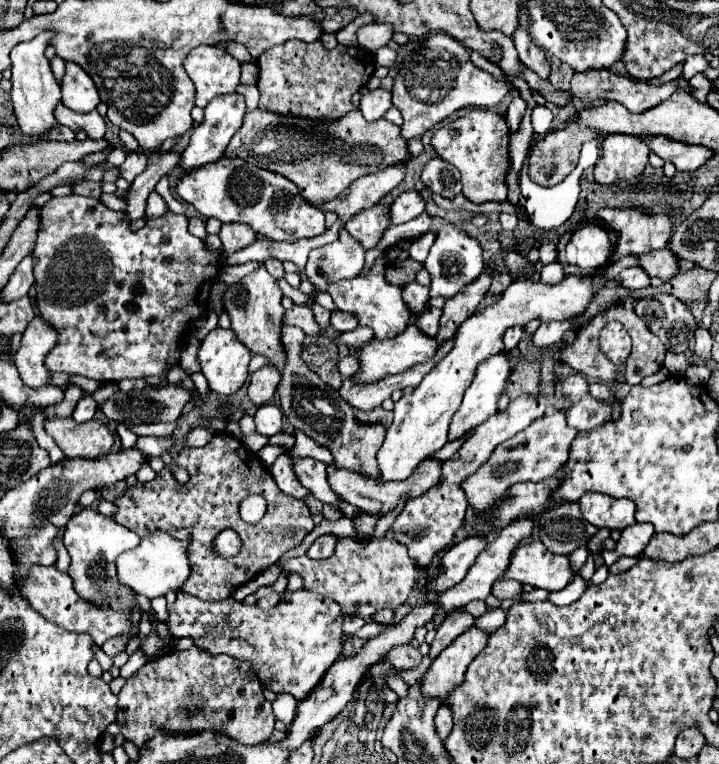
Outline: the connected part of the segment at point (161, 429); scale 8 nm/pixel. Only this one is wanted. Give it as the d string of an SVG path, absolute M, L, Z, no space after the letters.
M149 424L149 426L129 426L137 436L169 436L175 430L175 424Z

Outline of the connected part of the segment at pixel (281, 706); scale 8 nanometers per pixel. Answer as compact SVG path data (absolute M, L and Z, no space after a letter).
M281 692L273 700L273 714L277 720L281 720L285 726L289 726L295 716L295 706L297 706L297 700L291 694Z

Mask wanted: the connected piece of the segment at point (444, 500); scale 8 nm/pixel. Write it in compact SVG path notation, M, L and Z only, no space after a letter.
M519 396L517 400L509 402L509 408L501 414L497 412L497 416L493 416L493 420L485 420L485 424L481 424L481 428L475 428L473 436L459 448L459 452L455 452L453 458L449 458L447 462L443 462L443 476L441 476L441 484L437 488L431 488L429 492L425 492L423 496L419 496L419 500L411 500L405 504L403 512L397 516L397 520L393 522L391 530L395 532L395 540L405 544L409 548L409 556L413 560L417 560L417 564L431 564L433 556L451 546L453 544L453 536L455 530L463 524L465 518L465 510L467 510L467 496L465 490L461 488L461 484L475 474L481 464L485 464L491 456L491 452L505 440L513 438L517 432L521 432L523 428L527 428L535 418L543 416L549 408L551 410L563 410L565 404L569 404L567 400L563 400L561 396L553 396L553 398L535 398L535 396Z

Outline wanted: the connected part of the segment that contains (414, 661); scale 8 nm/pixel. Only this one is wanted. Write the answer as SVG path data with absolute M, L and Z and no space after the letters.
M399 644L399 646L393 646L385 654L385 660L391 662L391 666L397 672L401 672L401 670L407 670L407 668L415 668L421 662L421 654L411 644Z

